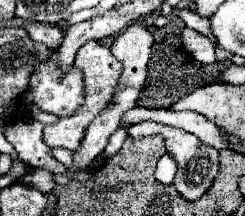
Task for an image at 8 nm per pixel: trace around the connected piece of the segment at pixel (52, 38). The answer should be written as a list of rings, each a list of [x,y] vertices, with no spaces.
[[[24,24],[24,28],[28,28],[28,34],[30,34],[30,28],[36,28],[34,30],[34,40],[44,40],[44,44],[60,44],[62,42],[62,30],[60,28],[42,26],[42,24]]]

